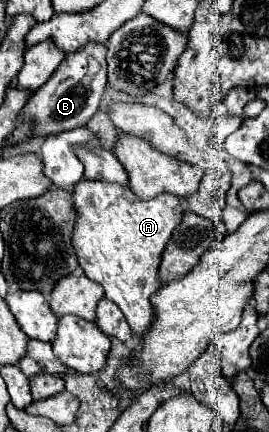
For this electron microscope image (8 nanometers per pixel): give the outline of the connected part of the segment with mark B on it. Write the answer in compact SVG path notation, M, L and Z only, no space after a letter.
M87 43L81 51L67 55L61 67L53 73L53 79L39 87L21 111L21 119L33 119L33 137L45 137L59 131L69 131L73 127L85 125L97 111L101 95L107 85L107 47L97 47L97 43Z

